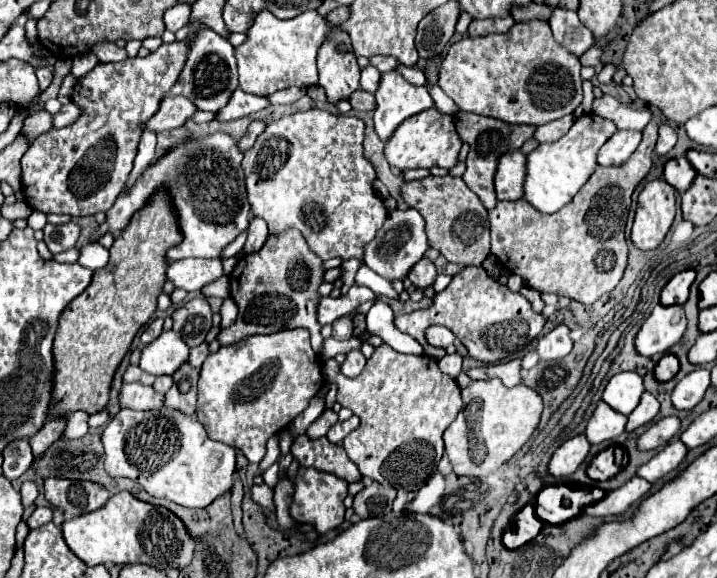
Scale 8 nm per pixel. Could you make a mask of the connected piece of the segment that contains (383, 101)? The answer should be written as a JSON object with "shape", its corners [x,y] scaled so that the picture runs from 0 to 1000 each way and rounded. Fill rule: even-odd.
{"shape":[[[552,123],[533,126],[522,168],[527,178],[522,192],[522,216],[533,244],[538,244],[569,202],[605,185],[597,151],[575,147]]]}

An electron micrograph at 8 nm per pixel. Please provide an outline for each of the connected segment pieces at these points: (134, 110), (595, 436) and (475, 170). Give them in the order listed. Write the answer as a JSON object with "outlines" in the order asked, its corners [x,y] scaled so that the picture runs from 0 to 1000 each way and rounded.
{"outlines":[[[[243,71],[237,78],[223,78],[201,102],[187,99],[173,102],[167,109],[137,109],[126,126],[112,133],[98,164],[100,178],[114,189],[109,209],[89,223],[64,227],[53,234],[31,272],[31,330],[36,337],[36,351],[59,369],[89,369],[100,375],[151,365],[176,324],[201,216],[220,192],[223,175],[232,168],[232,161],[248,137],[257,102],[259,71]]],[[[834,694],[815,749],[823,766],[840,766],[870,749],[870,739],[873,739],[873,718],[856,711],[842,694]]],[[[639,196],[633,199],[636,227],[647,247],[656,251],[656,265],[650,275],[650,299],[647,313],[650,320],[669,341],[672,355],[678,362],[686,362],[692,355],[692,330],[689,330],[689,299],[695,285],[695,272],[711,258],[725,258],[734,240],[745,234],[745,220],[739,216],[706,216],[695,206],[672,202],[672,199],[658,199],[658,196]]]]}

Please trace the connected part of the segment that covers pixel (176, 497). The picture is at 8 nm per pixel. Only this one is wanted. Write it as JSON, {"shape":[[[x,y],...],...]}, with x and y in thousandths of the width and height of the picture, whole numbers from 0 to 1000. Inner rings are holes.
{"shape":[[[223,704],[212,711],[184,711],[184,708],[167,708],[159,725],[151,728],[142,749],[145,766],[145,808],[153,818],[153,825],[179,825],[198,839],[212,860],[229,860],[234,867],[243,867],[248,874],[265,877],[265,881],[285,881],[298,863],[312,856],[324,846],[326,836],[326,815],[329,815],[329,784],[321,770],[310,770],[296,763],[279,728],[273,728],[271,718],[257,718],[248,708]]]}

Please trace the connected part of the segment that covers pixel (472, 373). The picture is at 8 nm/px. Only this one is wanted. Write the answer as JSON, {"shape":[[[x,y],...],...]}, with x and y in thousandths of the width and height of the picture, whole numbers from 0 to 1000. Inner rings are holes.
{"shape":[[[714,621],[709,628],[675,631],[675,635],[667,635],[667,638],[653,638],[650,649],[656,656],[686,656],[686,652],[695,652],[706,670],[717,670],[717,666],[728,663],[725,621]]]}

